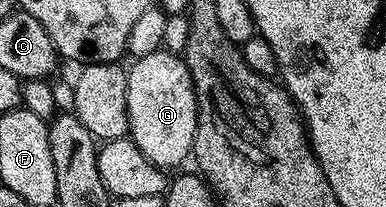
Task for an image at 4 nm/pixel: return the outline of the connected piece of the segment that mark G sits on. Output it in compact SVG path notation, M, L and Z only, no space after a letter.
M160 49L132 63L127 71L125 89L129 138L139 146L141 153L145 153L149 162L170 169L192 154L197 129L197 101L186 60Z

